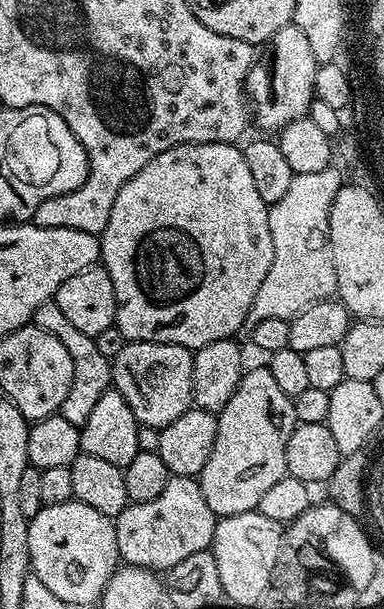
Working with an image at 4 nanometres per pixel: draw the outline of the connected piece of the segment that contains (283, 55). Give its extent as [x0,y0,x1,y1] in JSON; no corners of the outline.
[245,24,317,132]

